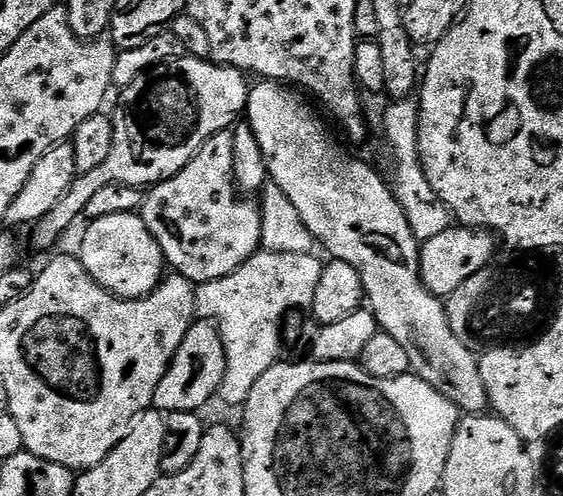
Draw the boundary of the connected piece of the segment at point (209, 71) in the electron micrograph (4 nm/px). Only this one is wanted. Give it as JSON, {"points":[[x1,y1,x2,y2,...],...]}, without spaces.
{"points":[[182,55,164,65,158,65,149,70,148,73,140,73,137,78,128,85,126,89,120,90,121,102,117,105,117,110,111,113,113,119,113,142,111,143,111,155,107,155,107,160,103,163,103,167,95,167,95,171,87,171,80,174,73,181,73,186,67,191,67,195,63,195,63,199,59,203,55,203,55,207,51,207,51,211,47,211,47,215,42,221,37,222,32,226,31,233,33,233,33,241,41,249,49,249,77,220,82,220,87,203,91,203,91,199,95,199,95,195,99,195,99,191,110,189,112,185,119,185,126,189,144,190,146,187,157,185,161,181,171,179,183,167,187,167,187,163,195,156,203,147,203,143,208,137,214,137,217,133,224,133,232,130,238,124,239,118,246,112,246,105,248,103,249,91,251,88,246,74,239,69,231,69,223,65,214,63,209,59,202,59,200,57,191,57]]}

